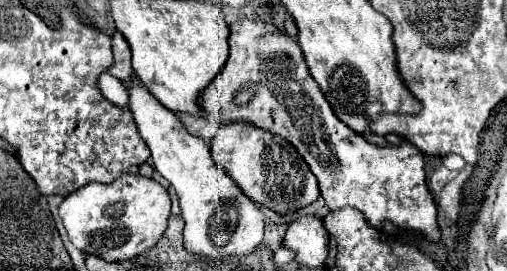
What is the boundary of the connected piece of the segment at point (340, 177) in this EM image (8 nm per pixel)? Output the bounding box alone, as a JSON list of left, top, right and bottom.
[177,20,441,242]

